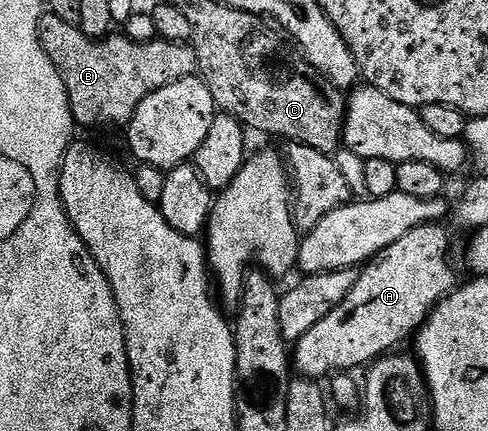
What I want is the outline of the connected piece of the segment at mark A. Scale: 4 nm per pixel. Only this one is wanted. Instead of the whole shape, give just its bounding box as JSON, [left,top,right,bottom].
[294,222,458,381]

